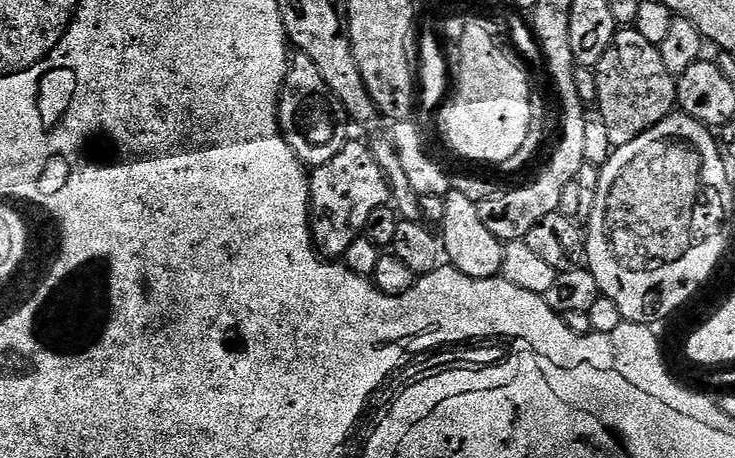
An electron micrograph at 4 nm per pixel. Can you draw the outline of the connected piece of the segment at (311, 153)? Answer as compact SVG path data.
M297 53L289 63L284 89L281 92L279 120L284 140L294 150L301 163L310 168L330 162L350 138L349 133L346 134L350 121L345 108L330 90L330 86L323 81L318 66L303 53Z

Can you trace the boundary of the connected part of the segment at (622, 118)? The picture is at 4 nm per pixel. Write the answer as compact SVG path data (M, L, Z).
M628 26L617 31L594 71L598 86L598 109L605 119L613 149L634 142L640 135L673 115L677 107L677 81L668 72L659 47L646 42L646 38L642 38L635 27Z

